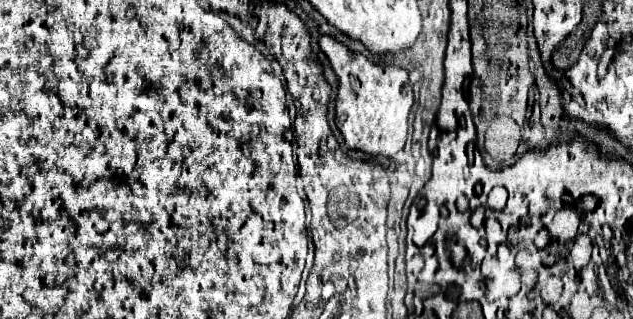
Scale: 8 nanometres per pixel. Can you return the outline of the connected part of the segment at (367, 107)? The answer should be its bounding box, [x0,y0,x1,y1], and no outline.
[319,35,413,157]

